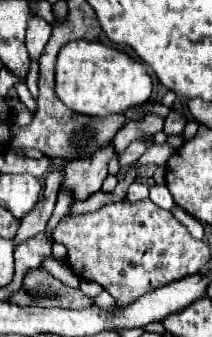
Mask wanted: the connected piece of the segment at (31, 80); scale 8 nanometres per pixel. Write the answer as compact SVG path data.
M32 60L30 64L30 70L26 77L26 84L34 100L37 100L38 91L39 91L37 87L38 77L39 77L38 70L39 70L38 62Z

